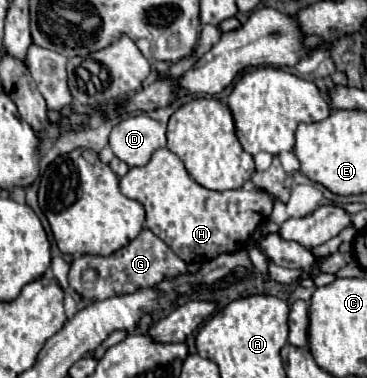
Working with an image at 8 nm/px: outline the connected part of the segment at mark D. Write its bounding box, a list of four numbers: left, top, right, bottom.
[110,115,166,167]

